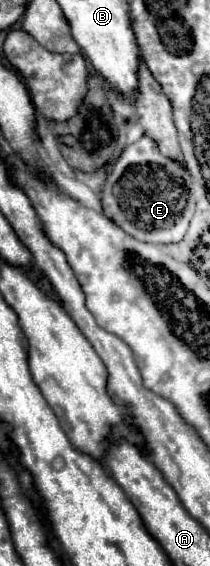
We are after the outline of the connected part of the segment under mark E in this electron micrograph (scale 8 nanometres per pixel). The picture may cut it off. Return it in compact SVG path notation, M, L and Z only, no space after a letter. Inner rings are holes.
M141 137L133 145L125 147L103 185L103 215L137 241L179 243L187 233L193 215L193 203L187 201L189 195L185 179L187 173L179 163L163 157L149 137Z

